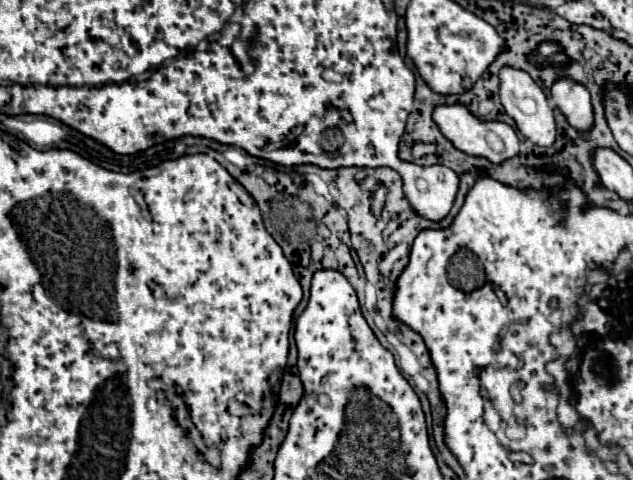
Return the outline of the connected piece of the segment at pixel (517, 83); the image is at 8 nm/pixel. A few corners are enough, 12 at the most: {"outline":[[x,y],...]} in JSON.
{"outline":[[499,71],[499,97],[535,145],[553,145],[547,95],[527,71]]}

